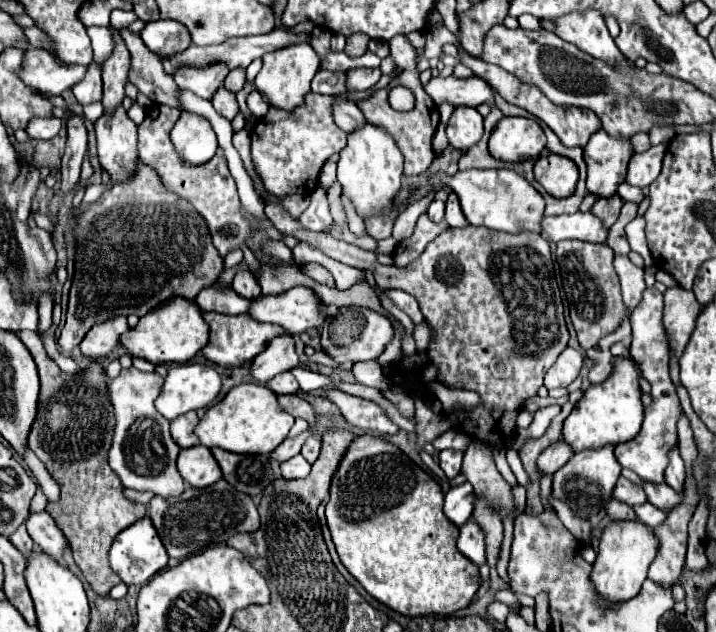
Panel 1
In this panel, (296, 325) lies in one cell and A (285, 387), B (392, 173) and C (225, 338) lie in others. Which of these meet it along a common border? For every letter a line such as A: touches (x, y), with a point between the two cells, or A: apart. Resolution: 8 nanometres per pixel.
A: apart
B: apart
C: touches (267, 321)

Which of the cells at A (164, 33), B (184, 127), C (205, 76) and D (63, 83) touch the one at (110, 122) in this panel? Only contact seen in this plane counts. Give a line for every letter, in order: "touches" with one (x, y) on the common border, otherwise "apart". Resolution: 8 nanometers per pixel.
A: apart
B: apart
C: apart
D: apart

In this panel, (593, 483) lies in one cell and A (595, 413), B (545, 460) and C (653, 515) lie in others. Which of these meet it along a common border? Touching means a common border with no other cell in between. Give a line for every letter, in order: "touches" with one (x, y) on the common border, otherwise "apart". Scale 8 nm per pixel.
A: touches (595, 449)
B: touches (564, 463)
C: apart

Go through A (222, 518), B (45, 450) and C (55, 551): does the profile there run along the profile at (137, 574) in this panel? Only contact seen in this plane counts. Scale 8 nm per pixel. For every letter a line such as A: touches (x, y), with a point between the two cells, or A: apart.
A: touches (158, 535)
B: touches (111, 546)
C: apart

